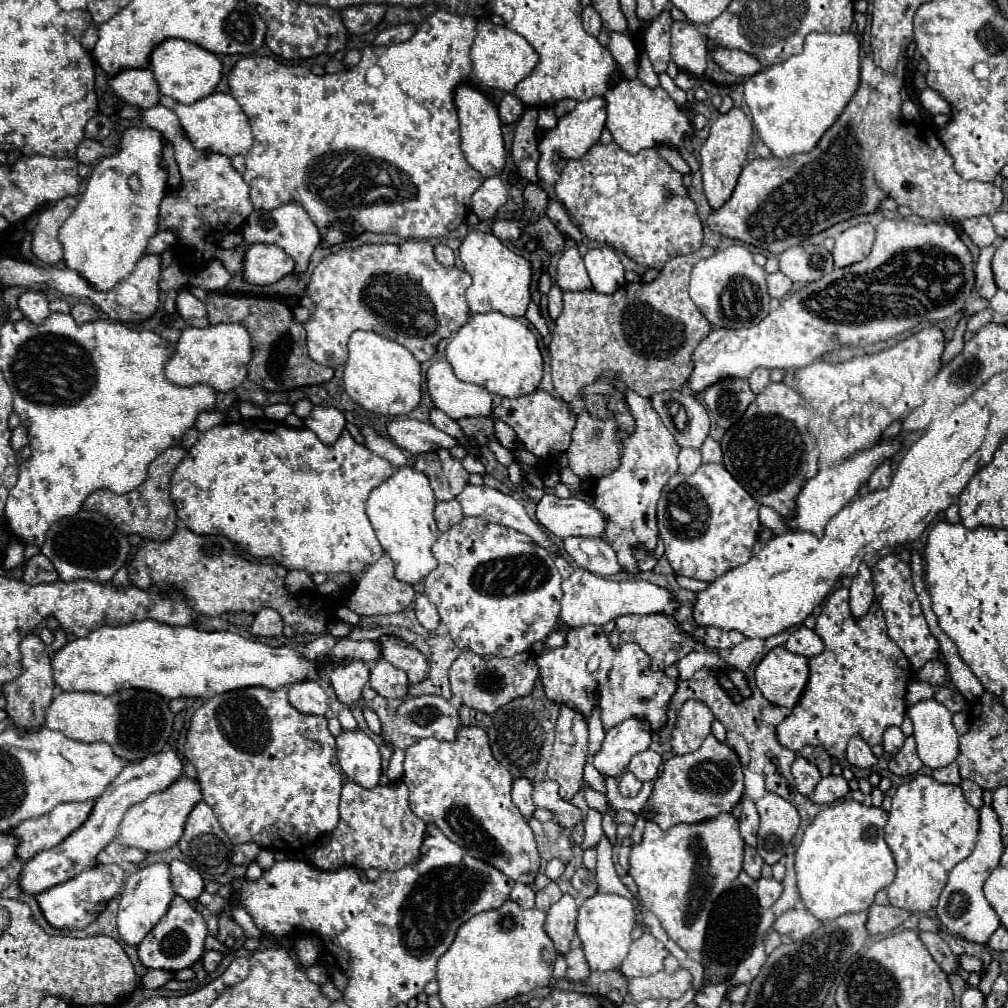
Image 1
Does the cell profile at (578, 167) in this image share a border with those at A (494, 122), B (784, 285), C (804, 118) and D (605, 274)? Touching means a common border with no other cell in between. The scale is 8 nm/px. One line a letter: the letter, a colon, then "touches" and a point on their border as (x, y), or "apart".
A: apart
B: apart
C: apart
D: touches (608, 245)

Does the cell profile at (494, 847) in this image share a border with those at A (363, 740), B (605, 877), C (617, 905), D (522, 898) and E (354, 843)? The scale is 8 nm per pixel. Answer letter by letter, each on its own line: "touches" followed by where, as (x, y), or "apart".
A: apart
B: apart
C: apart
D: touches (524, 883)
E: touches (410, 806)

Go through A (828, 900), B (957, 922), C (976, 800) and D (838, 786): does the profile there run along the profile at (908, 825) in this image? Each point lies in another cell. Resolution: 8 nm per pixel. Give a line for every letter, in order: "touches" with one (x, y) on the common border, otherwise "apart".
A: touches (890, 851)
B: touches (960, 860)
C: touches (966, 799)
D: apart

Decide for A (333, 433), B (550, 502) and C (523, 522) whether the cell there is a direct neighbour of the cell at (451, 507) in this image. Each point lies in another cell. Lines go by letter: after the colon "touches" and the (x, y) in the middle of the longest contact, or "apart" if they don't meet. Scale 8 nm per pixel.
A: apart
B: apart
C: touches (460, 507)

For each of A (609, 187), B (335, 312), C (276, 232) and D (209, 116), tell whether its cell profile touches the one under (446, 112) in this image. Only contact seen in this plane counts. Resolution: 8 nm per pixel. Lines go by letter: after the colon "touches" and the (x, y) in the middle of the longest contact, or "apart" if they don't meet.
A: apart
B: touches (418, 239)
C: touches (296, 203)
D: touches (247, 118)

